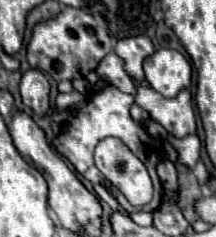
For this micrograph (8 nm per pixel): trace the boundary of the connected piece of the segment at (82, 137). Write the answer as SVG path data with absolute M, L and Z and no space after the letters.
M106 86L106 88L102 88L102 90L96 90L96 92L92 92L90 94L90 98L88 98L88 102L86 102L86 106L82 106L80 110L76 110L76 112L72 112L72 118L70 118L70 122L68 122L68 128L66 128L66 132L62 132L60 136L56 136L54 140L52 140L52 146L56 148L56 152L58 154L62 154L66 160L70 160L72 162L72 166L86 178L86 180L90 180L92 184L104 184L112 194L114 194L114 198L126 208L126 210L136 210L134 206L130 206L128 202L126 202L126 198L120 194L120 190L116 188L116 186L112 186L104 176L102 176L102 172L94 166L94 148L96 148L96 144L102 140L102 138L108 138L108 136L114 136L114 138L120 138L128 148L130 148L130 152L132 154L136 154L142 162L146 162L146 168L148 168L148 172L150 172L150 178L152 178L152 182L154 182L154 200L150 202L150 204L146 204L142 210L148 210L148 212L152 212L152 210L156 210L158 208L158 204L160 204L160 200L162 200L162 184L160 184L160 180L158 180L158 174L156 174L156 162L152 162L150 160L150 144L148 144L148 134L146 134L146 130L138 124L138 122L134 122L132 120L132 116L130 116L130 106L134 104L134 96L128 96L128 94L124 94L124 92L120 92L118 88L112 88L112 86Z

